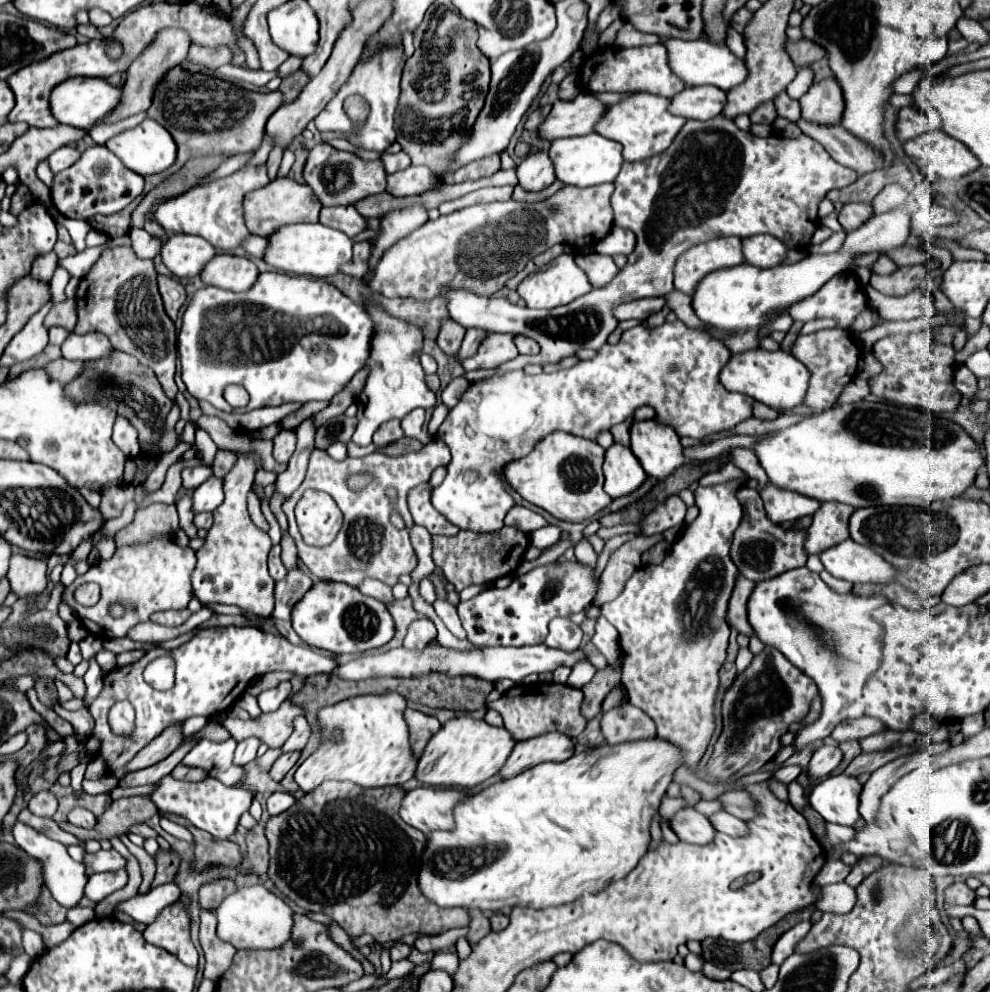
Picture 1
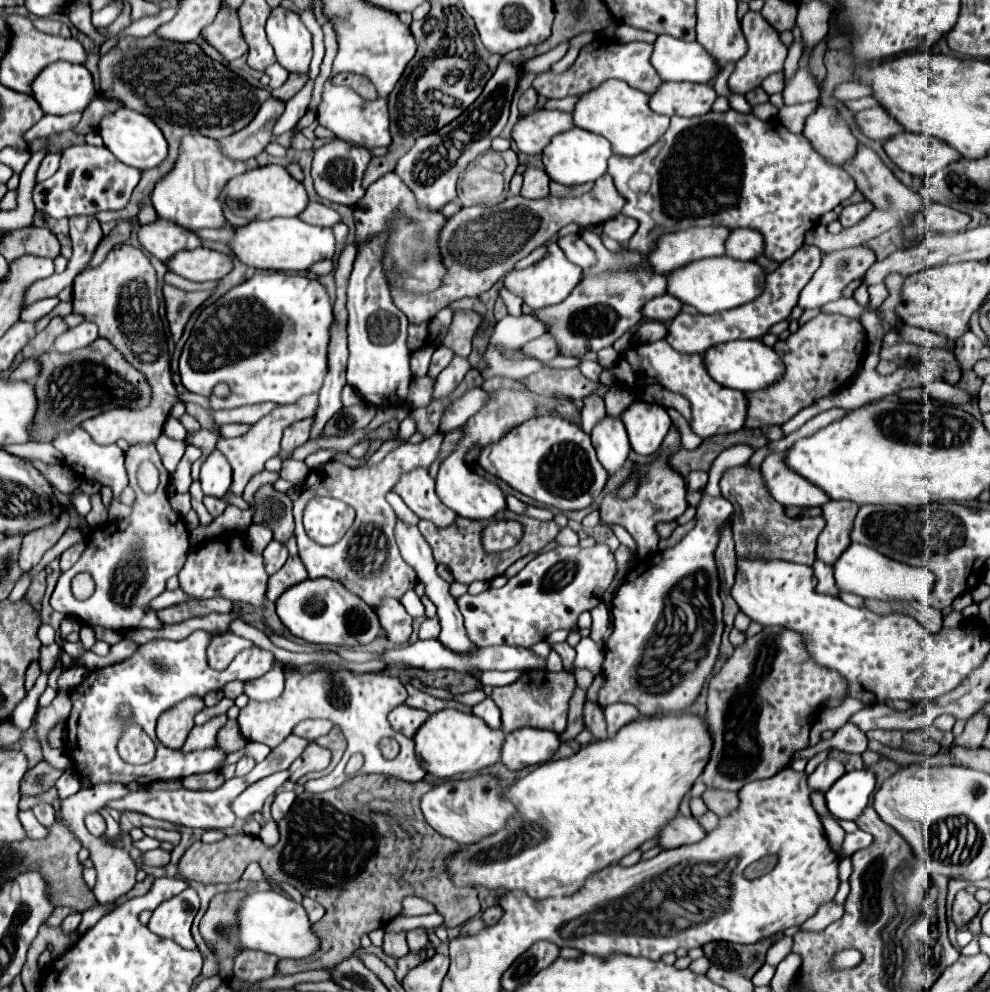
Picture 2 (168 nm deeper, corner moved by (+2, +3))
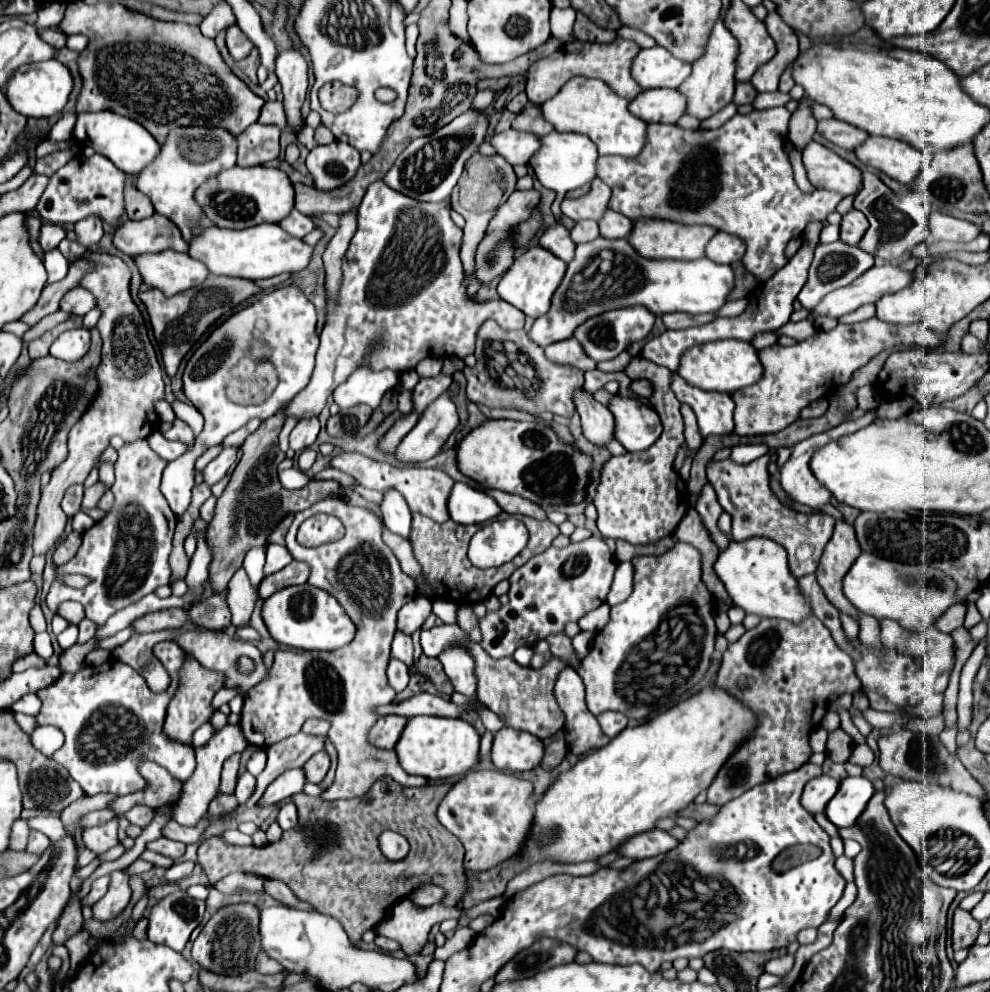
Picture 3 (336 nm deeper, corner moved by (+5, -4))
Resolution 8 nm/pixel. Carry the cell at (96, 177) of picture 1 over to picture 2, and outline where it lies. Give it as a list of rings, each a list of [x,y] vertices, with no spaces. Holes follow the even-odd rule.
[[[87,142],[73,144],[61,154],[59,170],[45,182],[35,184],[35,208],[53,218],[73,218],[81,214],[97,214],[101,210],[121,210],[127,206],[141,172],[119,162],[105,146],[91,146]]]

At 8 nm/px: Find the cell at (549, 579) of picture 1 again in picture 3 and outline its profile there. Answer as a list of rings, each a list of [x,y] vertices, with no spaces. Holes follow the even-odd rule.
[[[588,537],[562,549],[548,547],[510,575],[510,603],[480,619],[480,645],[498,659],[512,655],[522,645],[534,647],[536,641],[552,633],[562,633],[568,621],[578,621],[606,601],[614,571],[616,559],[602,537]]]

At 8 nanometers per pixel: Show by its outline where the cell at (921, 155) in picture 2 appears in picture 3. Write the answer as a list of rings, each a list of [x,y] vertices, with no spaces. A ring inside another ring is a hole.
[[[868,137],[866,143],[862,143],[862,147],[854,149],[854,153],[862,163],[906,185],[914,183],[918,171],[930,159],[916,147],[888,137]]]

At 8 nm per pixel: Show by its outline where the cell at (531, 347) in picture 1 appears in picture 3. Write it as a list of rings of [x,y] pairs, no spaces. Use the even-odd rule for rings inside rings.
[[[574,337],[572,339],[566,339],[566,341],[552,343],[544,351],[546,351],[546,357],[550,361],[554,361],[554,363],[566,363],[566,365],[578,367],[584,373],[596,369],[596,361],[590,359],[586,355],[586,351],[582,351],[582,345]]]

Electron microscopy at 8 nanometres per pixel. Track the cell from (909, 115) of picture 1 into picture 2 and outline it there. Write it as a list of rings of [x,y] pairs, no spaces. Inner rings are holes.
[[[881,106],[857,112],[857,124],[867,138],[881,140],[881,142],[903,132],[903,126]]]

